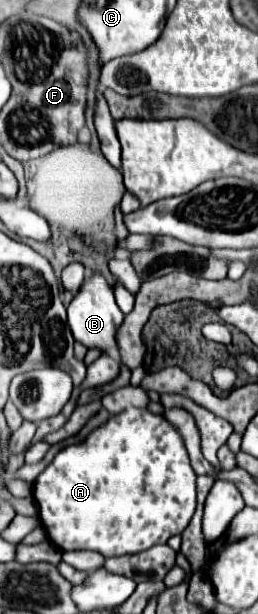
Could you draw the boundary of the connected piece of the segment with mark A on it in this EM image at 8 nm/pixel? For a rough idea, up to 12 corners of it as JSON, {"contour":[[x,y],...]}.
{"contour":[[128,408],[34,482],[62,552],[182,534],[196,474],[180,434]]}

